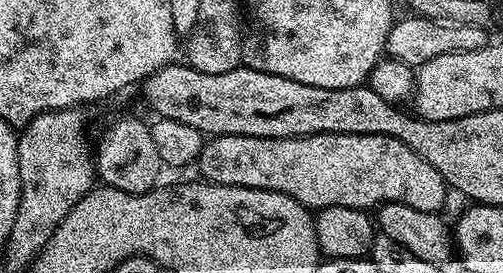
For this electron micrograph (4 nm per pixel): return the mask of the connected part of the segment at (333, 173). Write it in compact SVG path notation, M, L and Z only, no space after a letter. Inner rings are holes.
M316 133L306 137L248 137L223 135L206 140L201 148L200 176L215 185L238 185L252 189L279 191L291 195L310 211L327 207L351 207L366 211L376 210L389 201L407 203L419 211L440 214L445 205L445 180L411 147L383 135L343 135L342 133Z

